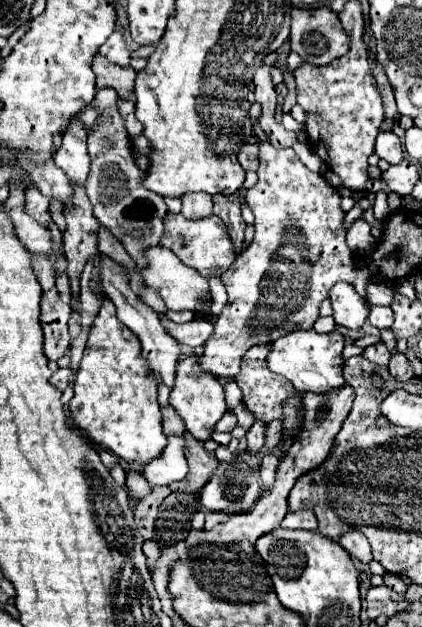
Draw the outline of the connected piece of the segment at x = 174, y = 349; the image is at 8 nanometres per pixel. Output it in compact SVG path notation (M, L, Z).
M101 255L99 279L101 279L101 287L103 287L105 295L117 307L117 319L139 337L139 341L143 345L143 357L151 365L153 377L161 379L167 385L173 385L173 381L175 381L175 367L177 367L177 357L181 353L181 345L163 329L163 325L159 321L159 315L131 289L129 273L127 273L127 269L123 265L119 265L117 261L113 261L107 255Z

